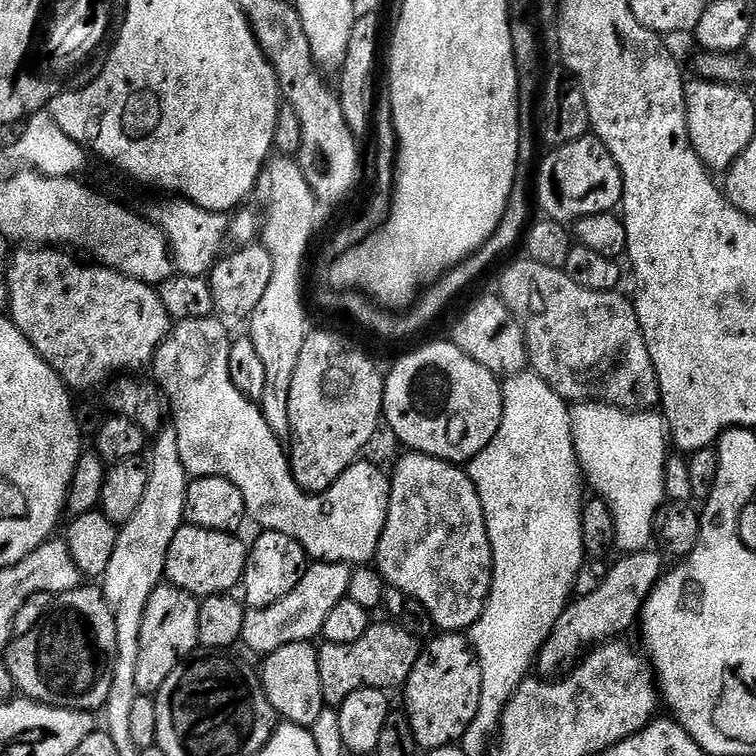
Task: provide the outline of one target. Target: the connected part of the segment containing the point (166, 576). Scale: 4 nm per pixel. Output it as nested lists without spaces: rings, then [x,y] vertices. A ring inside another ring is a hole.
[[[185,523],[174,534],[164,559],[163,579],[175,588],[186,590],[197,598],[228,594],[241,583],[249,545],[232,536],[231,531],[219,532]]]

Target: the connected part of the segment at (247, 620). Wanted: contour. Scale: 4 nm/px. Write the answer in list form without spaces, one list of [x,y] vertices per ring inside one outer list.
[[[313,563],[283,598],[268,608],[249,611],[244,618],[243,647],[267,654],[294,642],[315,641],[323,633],[326,614],[348,595],[353,569],[346,564]]]

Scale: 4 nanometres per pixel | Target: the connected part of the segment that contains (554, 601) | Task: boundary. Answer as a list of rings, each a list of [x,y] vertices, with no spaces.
[[[521,370],[509,375],[503,381],[504,405],[502,406],[502,418],[498,430],[492,441],[487,444],[473,460],[467,461],[466,471],[470,482],[475,486],[478,498],[482,502],[484,521],[488,531],[488,541],[492,551],[492,585],[488,591],[488,601],[484,604],[482,614],[470,629],[470,643],[473,653],[480,665],[480,707],[476,709],[476,719],[470,729],[470,737],[476,744],[480,744],[488,736],[488,731],[495,729],[500,723],[500,713],[509,698],[516,692],[516,687],[529,675],[528,667],[533,667],[537,659],[541,643],[545,636],[552,632],[560,615],[570,603],[568,591],[572,588],[572,579],[580,572],[580,567],[586,561],[586,553],[582,536],[580,534],[580,513],[582,511],[582,499],[580,500],[580,484],[582,488],[582,473],[580,465],[576,463],[576,449],[572,446],[572,423],[569,405],[548,385],[542,377],[531,370]]]

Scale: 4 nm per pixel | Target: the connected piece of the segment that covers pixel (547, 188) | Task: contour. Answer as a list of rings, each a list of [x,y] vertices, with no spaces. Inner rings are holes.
[[[595,135],[582,136],[574,142],[551,149],[547,154],[549,156],[541,162],[540,169],[536,172],[536,184],[534,180],[534,200],[535,203],[536,200],[540,203],[540,208],[544,211],[541,213],[547,219],[575,222],[590,214],[611,212],[619,205],[620,196],[624,193],[624,183],[620,177],[620,171],[612,155],[604,149],[603,144],[596,139]]]

